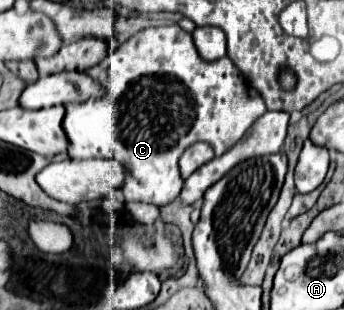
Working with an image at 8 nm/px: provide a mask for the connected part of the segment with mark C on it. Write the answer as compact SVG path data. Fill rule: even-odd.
M179 24L145 28L123 42L123 46L117 46L107 70L107 80L103 82L103 92L105 94L97 100L65 106L63 130L69 142L69 158L117 160L125 168L125 182L121 186L125 202L149 202L155 206L165 206L169 200L179 196L179 158L191 144L207 142L215 150L215 156L221 156L241 140L251 122L267 112L260 95L249 97L248 84L237 66L227 56L215 62L203 60L195 50L191 34L181 30ZM115 104L121 104L121 122L117 122Z

